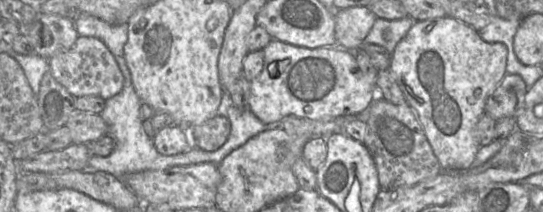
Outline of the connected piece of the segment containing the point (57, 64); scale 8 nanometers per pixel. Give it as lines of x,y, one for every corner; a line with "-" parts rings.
79,36
67,51
48,60
49,72
73,97
99,96
108,100
119,94
124,86
123,74
106,45
94,37

